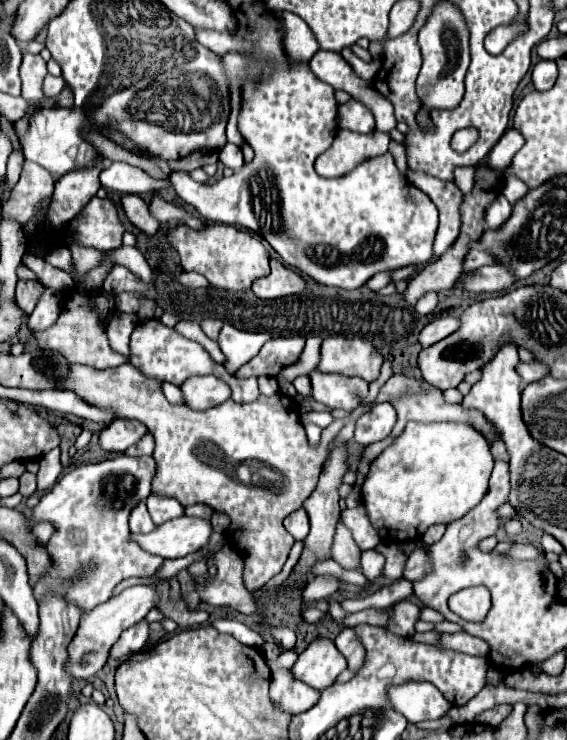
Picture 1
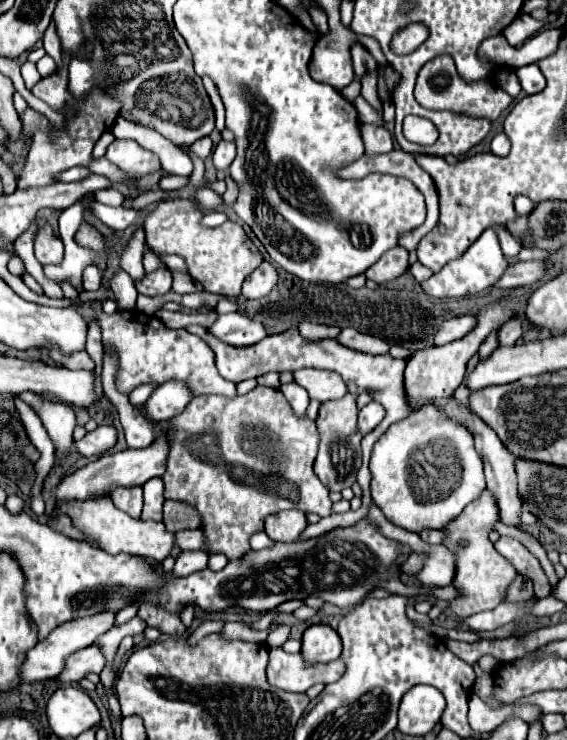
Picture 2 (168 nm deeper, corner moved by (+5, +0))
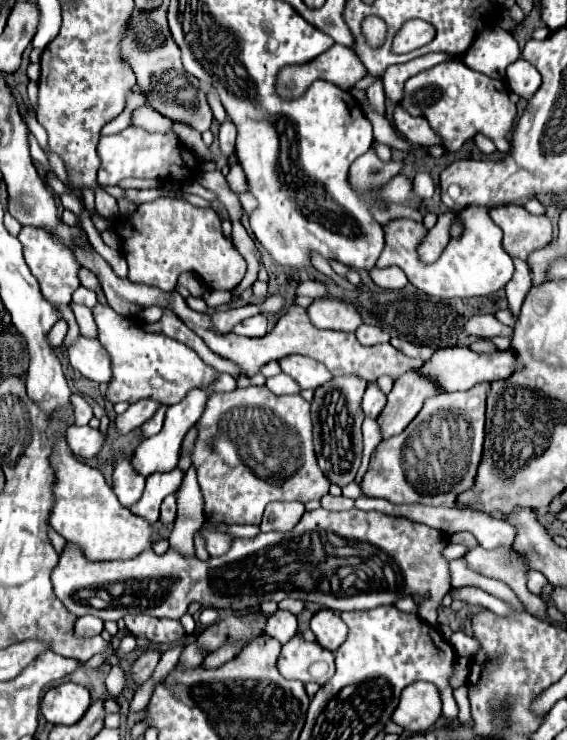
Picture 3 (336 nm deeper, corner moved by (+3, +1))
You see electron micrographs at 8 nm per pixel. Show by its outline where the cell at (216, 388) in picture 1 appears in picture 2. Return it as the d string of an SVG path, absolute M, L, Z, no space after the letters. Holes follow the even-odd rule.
M169 380L161 384L151 398L143 404L147 408L147 416L153 420L169 420L183 412L183 408L191 402L193 392L183 384L183 380Z

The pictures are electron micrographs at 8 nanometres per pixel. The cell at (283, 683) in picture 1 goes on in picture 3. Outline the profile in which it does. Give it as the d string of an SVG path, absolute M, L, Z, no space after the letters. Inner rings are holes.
M297 631L281 649L277 667L285 679L297 679L301 683L315 681L323 685L335 673L335 655L321 649L319 643L305 641L301 631Z

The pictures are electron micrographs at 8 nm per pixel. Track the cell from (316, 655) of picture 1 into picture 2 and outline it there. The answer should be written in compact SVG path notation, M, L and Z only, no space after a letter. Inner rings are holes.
M325 624L309 626L301 640L301 654L309 664L327 664L341 656L339 634Z

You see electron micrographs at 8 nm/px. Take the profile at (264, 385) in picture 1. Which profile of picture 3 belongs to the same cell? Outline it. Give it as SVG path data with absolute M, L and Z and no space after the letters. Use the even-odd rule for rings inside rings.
M219 375L209 387L201 387L197 391L189 391L189 395L185 395L185 399L181 399L183 403L177 403L177 405L171 405L167 409L167 415L165 415L165 423L163 423L163 429L145 439L137 451L133 453L133 467L137 473L141 473L143 477L149 477L151 473L155 471L171 471L177 467L177 461L179 461L179 449L181 449L181 441L185 437L185 433L199 421L199 417L203 415L205 411L205 405L207 405L207 399L209 395L213 393L223 393L223 391L233 391L235 389L235 379L231 375Z

